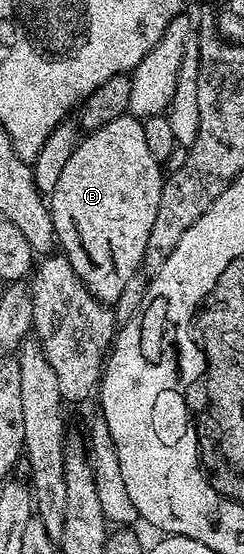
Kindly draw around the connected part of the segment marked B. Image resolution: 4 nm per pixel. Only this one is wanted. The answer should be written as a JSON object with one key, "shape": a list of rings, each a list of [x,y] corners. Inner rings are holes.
{"shape":[[[130,113],[117,117],[117,121],[109,121],[109,125],[101,125],[101,129],[86,132],[73,149],[73,157],[65,161],[57,189],[49,196],[57,247],[99,302],[115,304],[125,285],[140,274],[145,245],[149,245],[149,232],[157,218],[157,205],[161,205],[164,178],[164,168],[155,160],[145,141],[143,120]]]}

